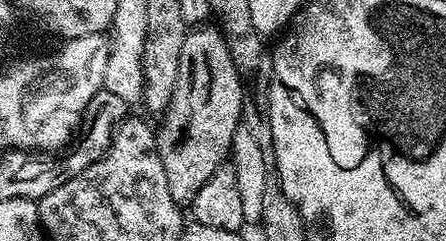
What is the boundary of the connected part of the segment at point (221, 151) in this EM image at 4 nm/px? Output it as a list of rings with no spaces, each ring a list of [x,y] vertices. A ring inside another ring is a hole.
[[[199,26],[194,30],[188,31],[186,38],[183,39],[183,45],[181,46],[181,58],[177,62],[177,78],[175,85],[173,86],[171,97],[167,102],[166,108],[161,113],[161,119],[159,128],[157,124],[157,131],[154,133],[155,140],[155,152],[161,160],[161,166],[165,170],[165,182],[169,188],[169,194],[171,200],[176,206],[190,205],[194,200],[197,190],[201,190],[201,186],[205,186],[205,182],[209,182],[209,178],[218,170],[219,165],[224,163],[228,159],[229,151],[231,148],[231,138],[235,133],[236,128],[240,127],[241,117],[243,114],[243,84],[239,81],[239,75],[237,74],[237,66],[233,66],[233,58],[229,54],[227,49],[227,42],[223,38],[223,33],[218,27],[212,26]]]

